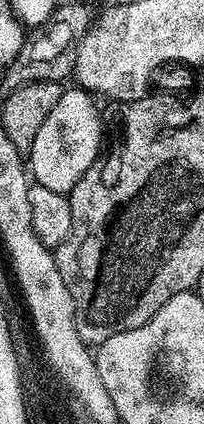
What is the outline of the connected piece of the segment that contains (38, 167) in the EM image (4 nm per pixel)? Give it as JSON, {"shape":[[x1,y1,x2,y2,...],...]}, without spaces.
{"shape":[[81,88,73,89,63,89,60,100,56,100,52,112,48,112,48,120,40,124,40,132,36,132,32,148,28,151,28,170,33,181,64,195,69,195,80,176,84,176,84,172,98,161,103,149,102,118,94,107,95,99]]}

